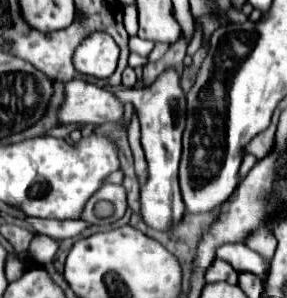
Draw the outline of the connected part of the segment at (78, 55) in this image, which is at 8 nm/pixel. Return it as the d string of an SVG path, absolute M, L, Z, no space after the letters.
M97 32L91 34L75 52L73 64L79 72L95 76L95 78L109 78L117 68L119 46L109 34Z

